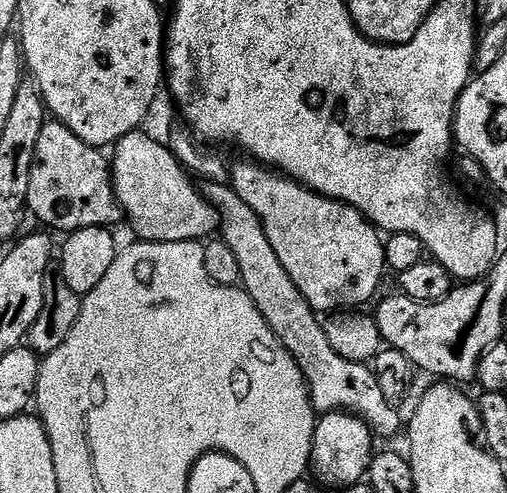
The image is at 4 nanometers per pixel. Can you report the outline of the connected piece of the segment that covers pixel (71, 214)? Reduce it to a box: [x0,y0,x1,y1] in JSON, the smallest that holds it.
[27,120,121,235]

